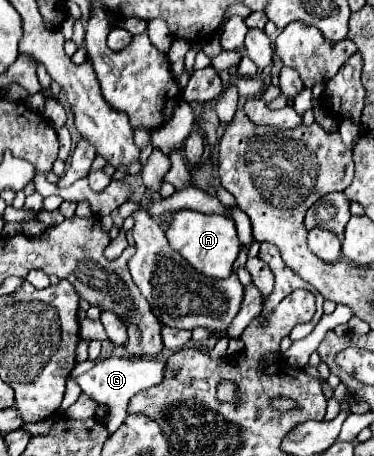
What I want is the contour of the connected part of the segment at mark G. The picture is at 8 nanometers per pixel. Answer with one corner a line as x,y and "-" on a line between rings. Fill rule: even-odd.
113,356
113,358
107,358
107,360
95,362
95,366
89,372
81,374
77,380
79,380
79,386
81,386
83,394
87,394
91,400
99,402
101,406
109,408
105,424
107,430
112,434
123,424
123,420
127,416
129,400
135,394
159,384
165,378
163,370
165,370
165,360
161,360
161,362
151,360
151,358
131,358
131,360
127,360
127,358

